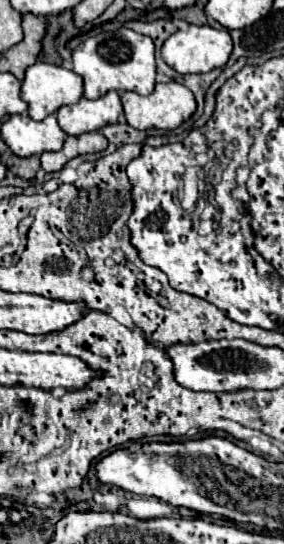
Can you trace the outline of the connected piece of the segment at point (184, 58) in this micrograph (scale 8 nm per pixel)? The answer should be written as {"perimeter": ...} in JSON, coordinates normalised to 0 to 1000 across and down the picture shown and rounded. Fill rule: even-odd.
{"perimeter":[[[665,44],[658,55],[623,55],[581,74],[567,103],[630,136],[708,136],[708,132],[736,132],[750,125],[792,121],[813,103],[813,92],[820,92],[820,81],[799,55],[757,55],[743,48]]]}

